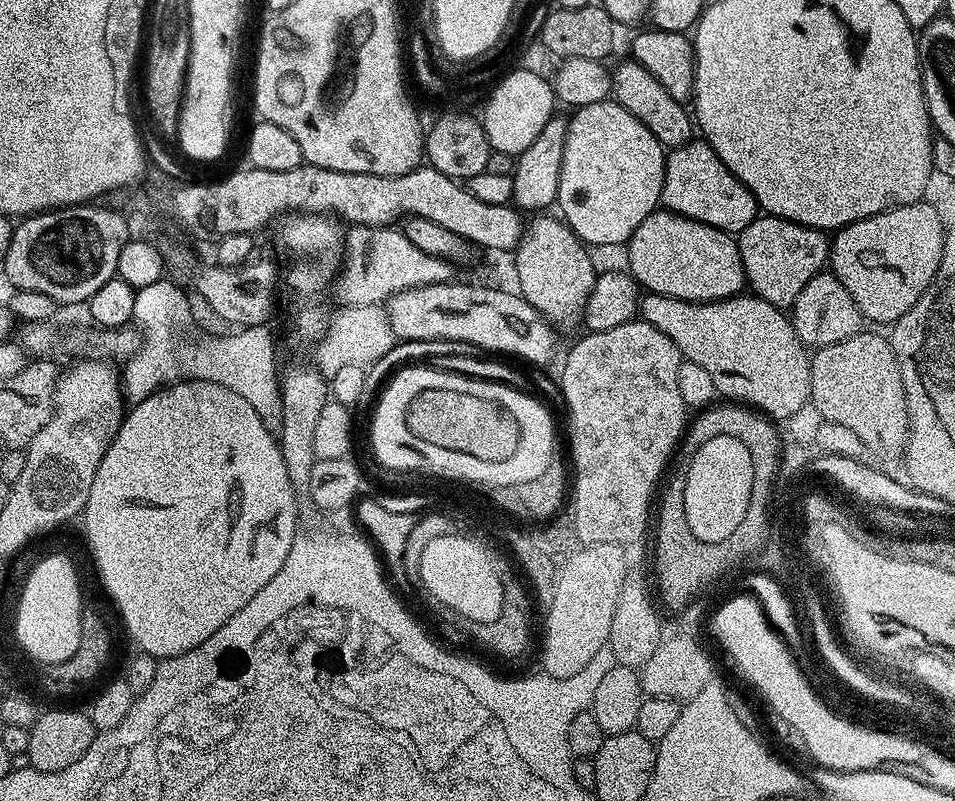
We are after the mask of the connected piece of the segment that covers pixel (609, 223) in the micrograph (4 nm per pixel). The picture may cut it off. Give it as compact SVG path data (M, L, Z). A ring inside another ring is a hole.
M609 98L593 105L582 105L573 111L568 120L566 150L562 154L560 189L556 195L559 215L572 233L585 245L620 244L627 245L634 230L651 212L657 211L664 185L664 161L666 149L663 144L634 118L615 99Z

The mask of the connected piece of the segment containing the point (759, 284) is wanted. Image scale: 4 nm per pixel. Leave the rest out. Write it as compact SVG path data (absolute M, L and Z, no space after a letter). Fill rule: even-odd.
M767 214L757 215L736 241L751 293L781 310L792 306L802 287L825 267L830 256L830 240L821 229Z

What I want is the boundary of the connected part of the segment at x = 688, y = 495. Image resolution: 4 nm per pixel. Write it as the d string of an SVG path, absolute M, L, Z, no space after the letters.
M712 438L697 450L684 477L685 518L693 534L708 543L730 535L746 514L751 478L750 453L738 438Z

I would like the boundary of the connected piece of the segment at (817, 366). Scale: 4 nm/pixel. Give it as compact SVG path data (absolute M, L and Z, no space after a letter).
M862 330L857 336L846 338L834 346L815 349L812 362L811 404L820 411L822 419L847 426L871 452L889 452L899 457L908 443L908 407L891 339L887 335Z

